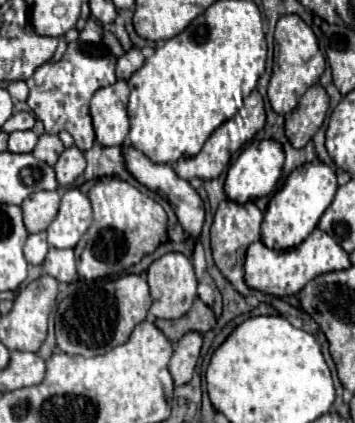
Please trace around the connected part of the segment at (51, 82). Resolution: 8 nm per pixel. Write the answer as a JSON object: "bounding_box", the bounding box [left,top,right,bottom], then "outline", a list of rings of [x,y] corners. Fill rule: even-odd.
{"bounding_box":[26,18,124,152],"outline":[[[94,18],[86,20],[86,28],[80,32],[78,46],[70,46],[62,60],[48,62],[40,66],[32,78],[26,80],[30,94],[28,94],[28,106],[36,114],[38,120],[42,120],[48,134],[58,134],[62,130],[70,132],[74,138],[74,144],[86,152],[94,144],[94,130],[92,130],[92,118],[90,118],[90,98],[96,90],[106,88],[116,82],[114,66],[118,56],[122,56],[124,50],[114,34],[102,30],[100,22]]]}

